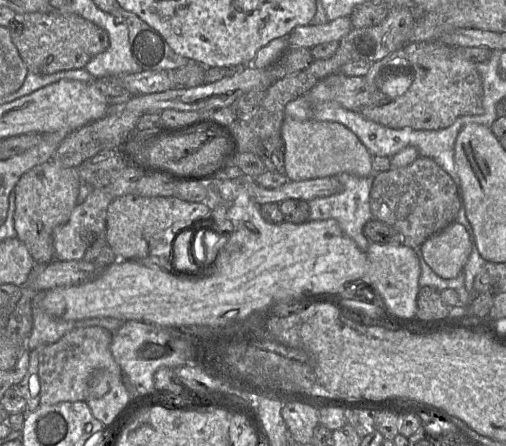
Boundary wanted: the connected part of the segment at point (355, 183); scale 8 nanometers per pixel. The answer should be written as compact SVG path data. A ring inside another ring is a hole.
M341 173L336 177L343 186L342 192L308 201L311 210L309 221L335 219L343 232L366 253L371 242L365 237L363 228L368 221L373 219L370 207L370 192L374 175L357 177L348 173Z

